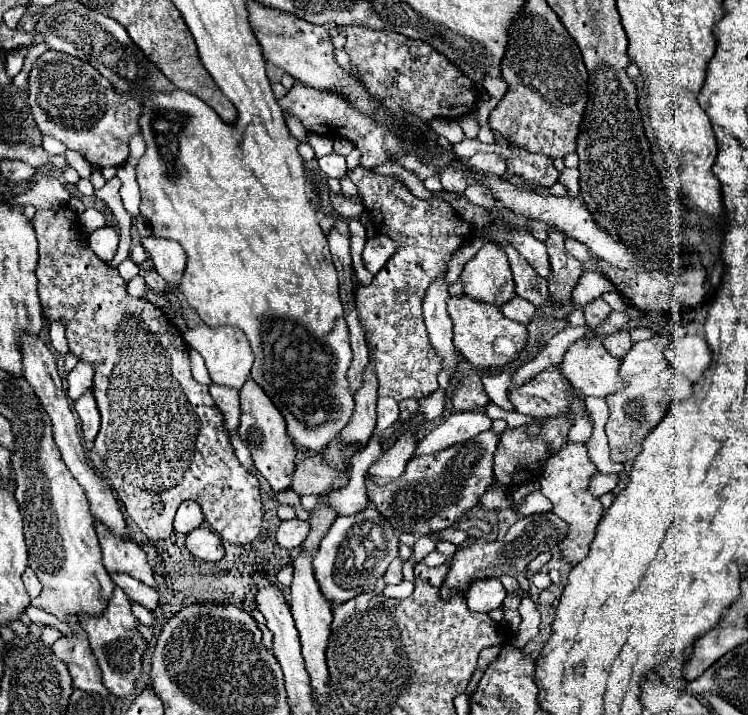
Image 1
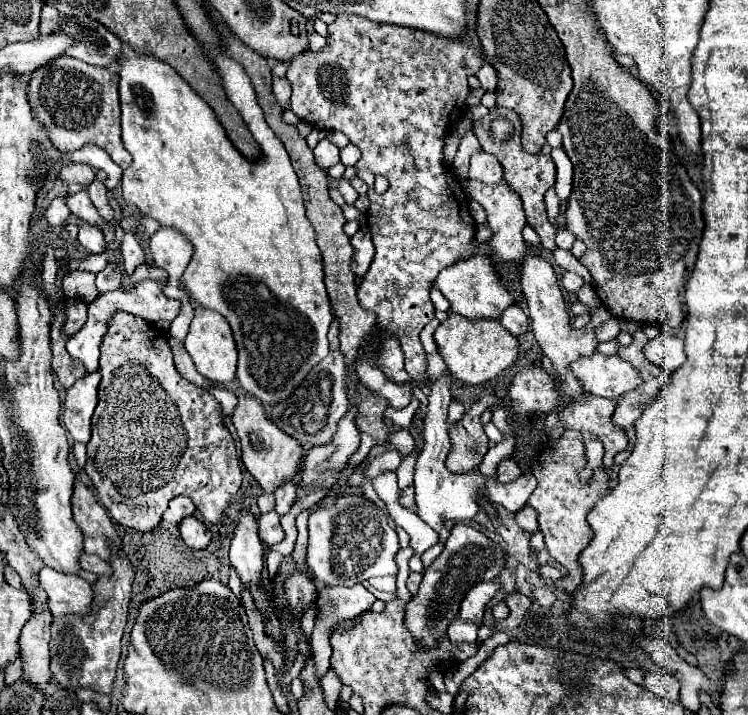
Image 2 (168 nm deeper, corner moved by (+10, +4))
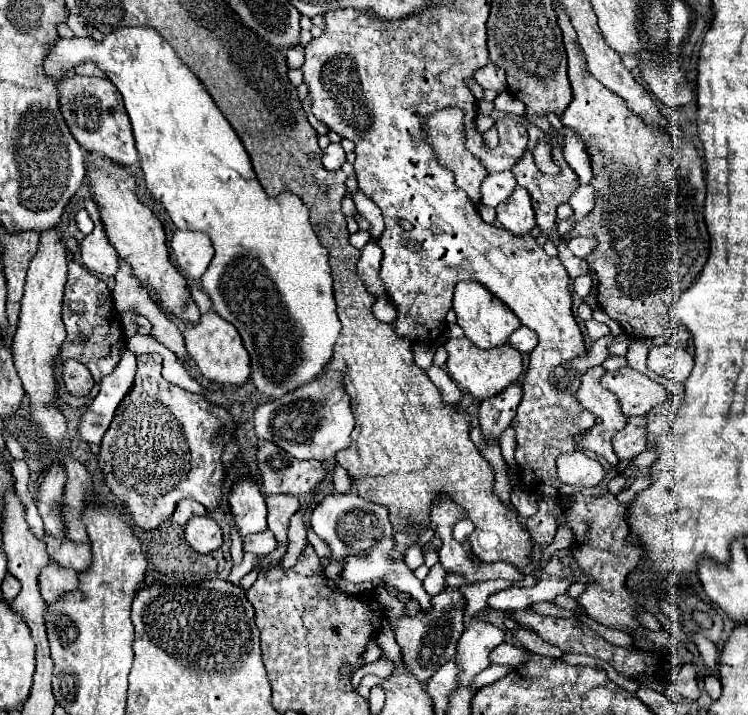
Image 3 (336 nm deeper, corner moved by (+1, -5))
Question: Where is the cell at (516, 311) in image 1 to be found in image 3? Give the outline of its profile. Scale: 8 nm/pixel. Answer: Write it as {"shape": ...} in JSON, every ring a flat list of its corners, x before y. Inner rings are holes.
{"shape":[[521,325,517,331,513,331,513,335,509,337,509,343,521,353,531,353,533,347,537,345,537,335,529,327]]}

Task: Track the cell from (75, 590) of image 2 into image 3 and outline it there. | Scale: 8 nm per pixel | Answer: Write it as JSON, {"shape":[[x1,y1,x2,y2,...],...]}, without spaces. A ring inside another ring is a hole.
{"shape":[[47,565,41,571,39,583,41,583,41,595,47,603,55,603,55,599,65,595,67,591,75,591,79,587,79,579,73,569,51,565]]}

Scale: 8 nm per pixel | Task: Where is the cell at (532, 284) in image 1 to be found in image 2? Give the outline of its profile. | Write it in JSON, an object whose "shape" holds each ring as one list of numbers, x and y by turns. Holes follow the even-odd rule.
{"shape":[[466,180,464,190,470,196,470,200,476,200,478,204,482,204,482,208,488,214,488,226,494,232,494,236,488,240,492,250,496,254,500,254,500,258,504,258,506,262,520,260,522,254,524,254,524,246,526,246,524,238,522,238,522,228,526,226,526,216,524,216,524,210,522,210,520,196,506,182,500,182,496,186,484,186,482,182]]}

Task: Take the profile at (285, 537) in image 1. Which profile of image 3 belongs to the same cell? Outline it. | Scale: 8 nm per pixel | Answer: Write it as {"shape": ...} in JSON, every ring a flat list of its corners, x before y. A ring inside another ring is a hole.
{"shape":[[269,529,257,535,247,535,243,539,243,551,251,551,257,555,269,555,273,549,277,549,277,539]]}

